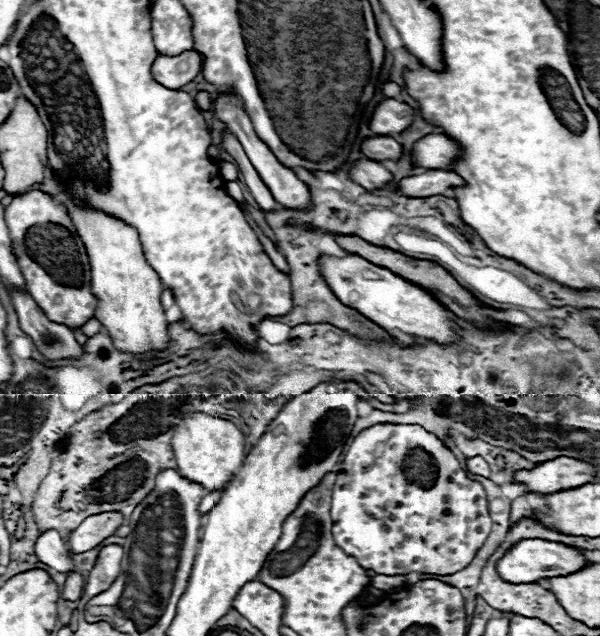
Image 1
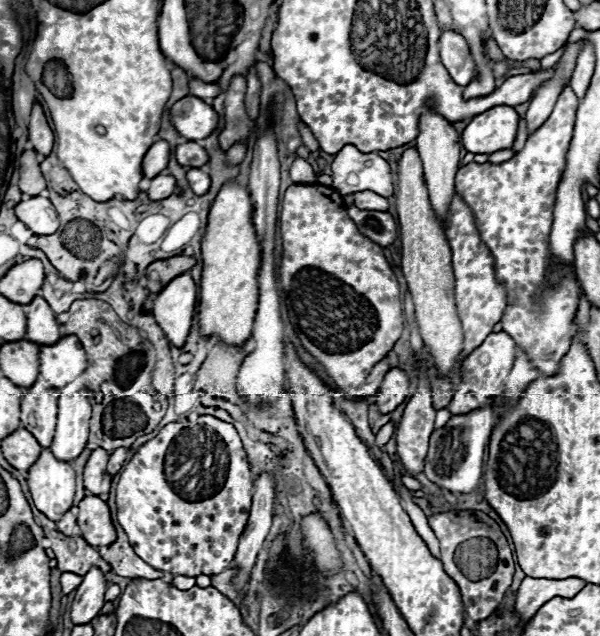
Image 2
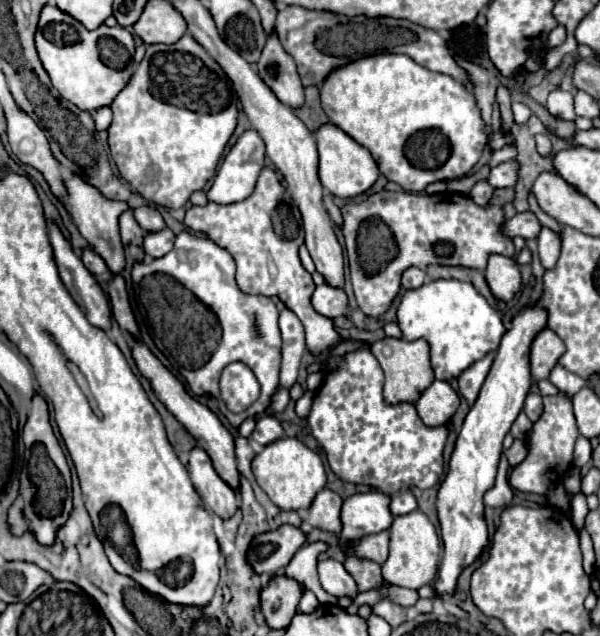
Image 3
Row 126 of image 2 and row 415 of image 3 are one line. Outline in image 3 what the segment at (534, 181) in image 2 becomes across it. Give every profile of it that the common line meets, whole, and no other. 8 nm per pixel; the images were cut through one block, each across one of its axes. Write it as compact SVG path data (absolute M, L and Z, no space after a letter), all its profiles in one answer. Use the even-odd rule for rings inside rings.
M564 392L556 396L544 396L544 410L526 438L528 454L518 466L514 466L514 472L510 472L508 478L510 486L520 492L546 494L548 488L554 486L558 480L562 480L564 474L570 470L576 438L578 438L578 428L572 414L572 402L568 400L568 396Z

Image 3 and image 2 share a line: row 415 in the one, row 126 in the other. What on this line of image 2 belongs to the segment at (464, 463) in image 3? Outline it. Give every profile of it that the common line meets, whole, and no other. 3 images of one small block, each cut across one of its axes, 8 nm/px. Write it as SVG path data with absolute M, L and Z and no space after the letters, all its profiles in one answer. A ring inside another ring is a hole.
M494 106L478 116L462 132L462 144L472 154L492 154L504 148L512 148L518 132L518 120L514 108Z

